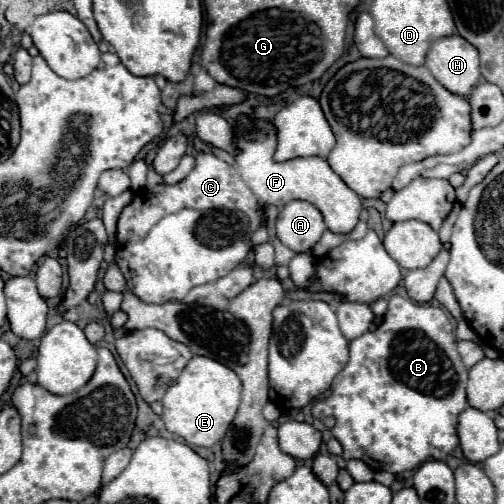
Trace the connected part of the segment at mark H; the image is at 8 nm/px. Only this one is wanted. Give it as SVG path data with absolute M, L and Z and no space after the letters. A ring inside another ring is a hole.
M459 34L437 38L427 52L425 66L457 96L467 96L481 78L479 52Z

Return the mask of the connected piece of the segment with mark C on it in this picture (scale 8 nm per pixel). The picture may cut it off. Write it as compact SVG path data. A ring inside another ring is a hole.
M199 152L189 176L173 186L159 184L135 192L133 202L123 208L117 224L115 264L127 280L127 288L147 304L165 304L181 300L191 288L215 282L237 268L251 252L251 232L267 224L259 200L237 176L237 170L211 152Z

